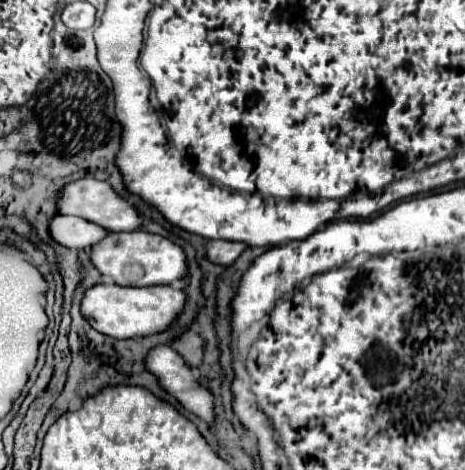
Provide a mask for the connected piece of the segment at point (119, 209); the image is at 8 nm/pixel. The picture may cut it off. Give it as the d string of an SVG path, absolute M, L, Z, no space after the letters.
M80 179L80 181L68 183L58 197L58 209L64 215L76 215L86 221L98 223L108 231L134 231L144 225L134 205L130 205L122 195L118 195L110 183L96 181L96 179Z

